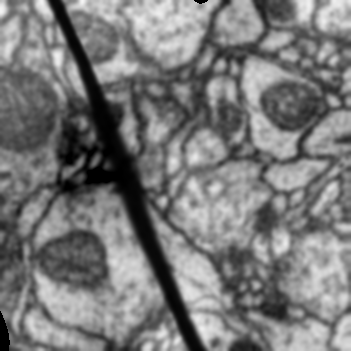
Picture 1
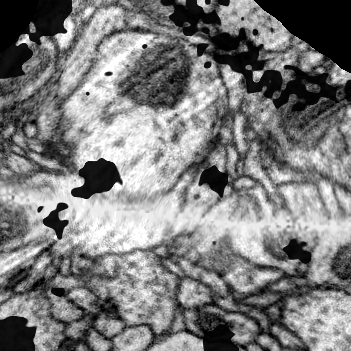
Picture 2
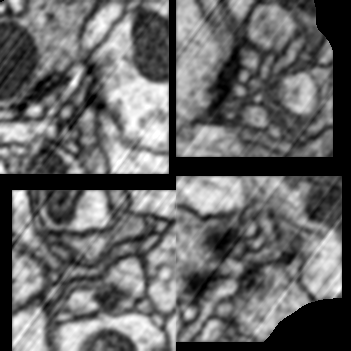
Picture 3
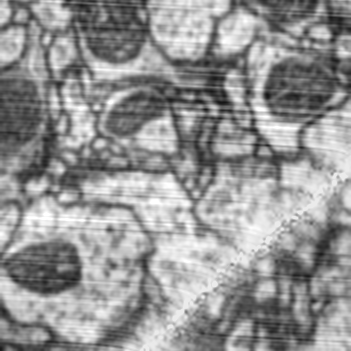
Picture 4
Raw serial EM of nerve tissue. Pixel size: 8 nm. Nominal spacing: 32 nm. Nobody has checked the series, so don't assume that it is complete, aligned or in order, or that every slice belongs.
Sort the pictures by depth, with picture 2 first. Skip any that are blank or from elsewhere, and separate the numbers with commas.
2, 1, 3, 4

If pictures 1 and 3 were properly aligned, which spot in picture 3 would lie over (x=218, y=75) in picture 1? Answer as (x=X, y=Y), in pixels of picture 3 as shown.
(x=69, y=301)

